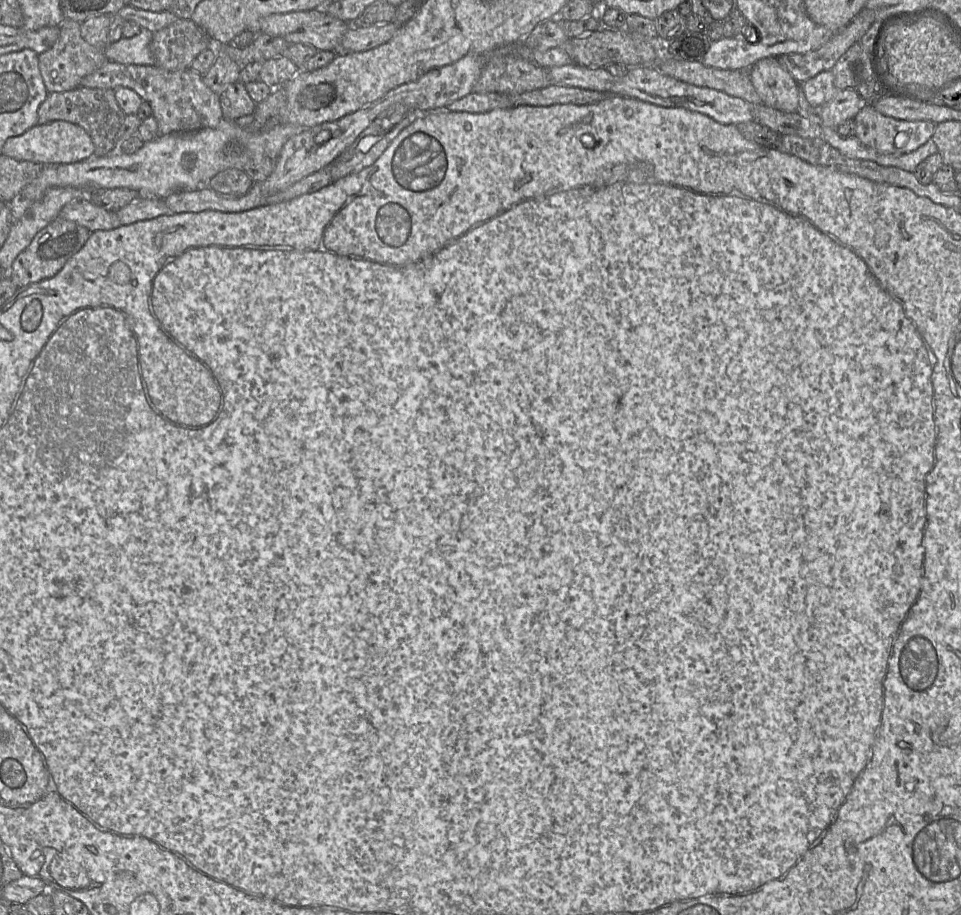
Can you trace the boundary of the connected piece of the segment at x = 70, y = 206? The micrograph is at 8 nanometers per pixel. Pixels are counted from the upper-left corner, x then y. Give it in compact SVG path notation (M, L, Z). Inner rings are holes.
M79 198L65 205L59 217L76 222L91 232L112 230L121 226L116 211L96 206L87 198Z

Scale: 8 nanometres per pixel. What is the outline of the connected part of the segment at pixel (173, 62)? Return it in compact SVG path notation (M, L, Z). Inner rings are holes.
M178 18L154 32L150 44L155 65L167 71L190 68L193 59L208 48L211 48L210 36L191 18Z

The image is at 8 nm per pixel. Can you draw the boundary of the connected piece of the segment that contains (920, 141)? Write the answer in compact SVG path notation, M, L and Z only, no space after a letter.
M864 104L854 118L859 141L881 154L913 152L932 139L936 124L930 121L904 121L884 116Z

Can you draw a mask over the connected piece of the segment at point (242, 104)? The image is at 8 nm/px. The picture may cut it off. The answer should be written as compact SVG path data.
M239 80L221 92L219 101L223 117L228 120L253 114L257 105L249 96L245 85Z

